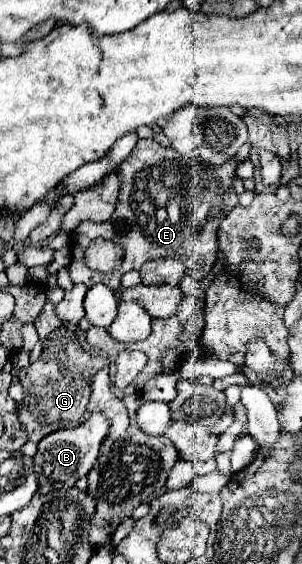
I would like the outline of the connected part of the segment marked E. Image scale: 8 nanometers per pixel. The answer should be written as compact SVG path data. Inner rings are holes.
M140 139L134 151L116 169L122 183L120 183L116 211L112 213L112 217L104 223L86 221L78 225L74 233L70 233L70 245L72 245L72 263L68 265L70 279L74 283L84 283L86 287L104 283L112 291L118 291L120 279L126 271L142 269L142 265L150 259L178 257L186 265L186 271L180 281L183 297L194 296L205 309L205 293L200 287L200 281L210 275L216 263L218 255L216 231L220 219L238 203L238 197L230 181L236 171L236 165L248 159L248 151L250 147L242 147L232 159L226 161L226 165L216 167L202 161L186 161L186 157L178 157L174 149L162 147L154 139ZM96 237L110 239L124 247L126 255L118 271L110 275L100 275L98 271L88 271L88 267L84 265L84 251L88 243Z

